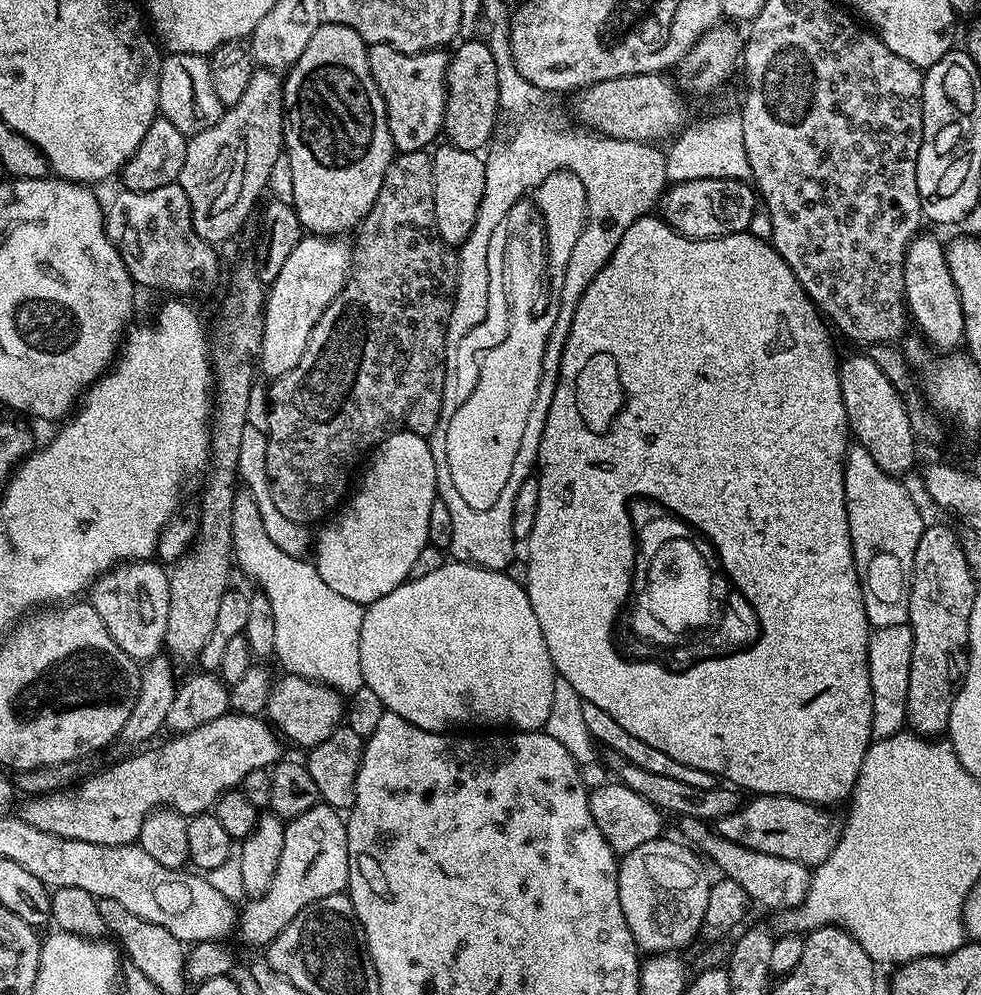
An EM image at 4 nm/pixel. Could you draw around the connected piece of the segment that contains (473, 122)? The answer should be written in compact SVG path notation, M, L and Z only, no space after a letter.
M468 38L464 40L465 44L457 43L456 53L453 51L448 57L448 97L443 130L447 143L453 144L458 150L475 153L479 153L480 148L489 147L488 139L496 128L496 116L501 115L498 66L494 66L494 54L487 43L478 39Z

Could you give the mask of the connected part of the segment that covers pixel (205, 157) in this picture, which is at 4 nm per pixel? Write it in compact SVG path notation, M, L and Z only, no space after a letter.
M257 67L253 71L250 78L250 86L246 86L246 94L242 94L242 98L236 104L225 107L220 113L218 122L214 122L214 126L210 126L210 130L202 130L198 134L190 137L186 146L186 162L182 166L182 174L179 178L179 184L182 190L186 190L186 198L190 198L190 206L192 207L192 229L198 233L206 243L219 246L232 237L239 237L240 227L248 220L248 215L252 212L252 207L256 204L256 199L268 188L268 179L270 178L270 170L274 170L274 162L278 162L278 158L285 151L284 147L284 80L279 71Z

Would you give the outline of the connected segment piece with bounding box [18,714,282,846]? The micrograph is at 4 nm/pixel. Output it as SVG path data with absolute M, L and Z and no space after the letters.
M229 714L222 718L214 718L214 722L206 722L201 728L176 734L168 739L172 740L166 741L165 744L157 743L155 746L145 747L135 754L128 754L125 760L110 765L105 772L100 772L89 780L84 778L59 792L25 799L25 804L18 809L20 819L58 838L94 842L102 846L134 844L140 839L140 827L148 813L165 806L181 812L185 818L207 813L224 793L239 789L242 778L246 778L250 770L271 769L282 759L281 737L267 719L260 716Z

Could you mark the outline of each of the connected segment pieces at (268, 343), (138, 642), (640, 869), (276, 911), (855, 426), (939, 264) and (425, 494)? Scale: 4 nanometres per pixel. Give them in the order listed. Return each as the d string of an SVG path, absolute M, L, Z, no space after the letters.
M305 235L290 250L286 262L282 262L282 270L278 270L278 278L270 285L264 301L264 333L262 334L262 372L268 378L285 376L302 358L306 346L310 342L310 334L322 318L326 306L334 302L334 298L348 281L348 273L352 271L352 249L344 238Z
M150 560L121 562L111 572L99 576L90 589L90 603L98 618L102 618L120 649L137 662L147 662L161 655L166 634L169 573L163 572L159 563L151 564Z
M667 838L651 840L638 850L623 853L616 869L618 902L622 902L626 926L630 926L641 953L679 953L679 948L699 937L704 928L710 879L700 865L701 857L691 847L680 844Z
M323 802L315 804L306 810L306 814L287 821L284 828L285 846L277 873L274 874L274 882L270 882L270 890L264 896L249 899L238 916L239 935L244 935L248 944L271 944L274 938L278 938L278 934L282 934L282 930L286 930L286 926L290 926L290 922L303 908L327 896L344 892L348 887L348 825L337 809Z
M866 354L848 356L839 361L840 385L842 386L842 406L846 406L848 431L855 443L865 448L886 470L886 474L900 478L916 464L916 444L918 437L911 428L907 408L898 390L894 388L886 374L871 361Z
M917 234L904 259L904 302L906 311L924 333L923 339L940 350L956 350L964 339L962 302L947 265L945 245L936 236Z
M390 434L376 445L367 464L360 489L351 493L352 501L350 496L339 509L340 516L333 515L314 540L314 563L322 582L362 606L373 604L409 579L410 566L429 544L430 506L438 499L434 454L423 436Z

